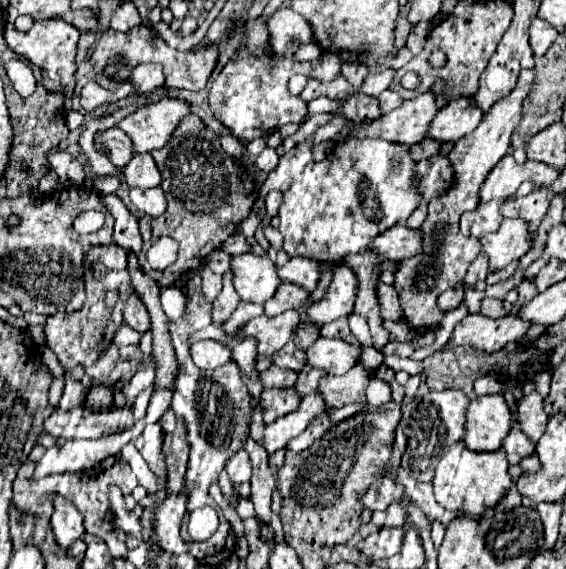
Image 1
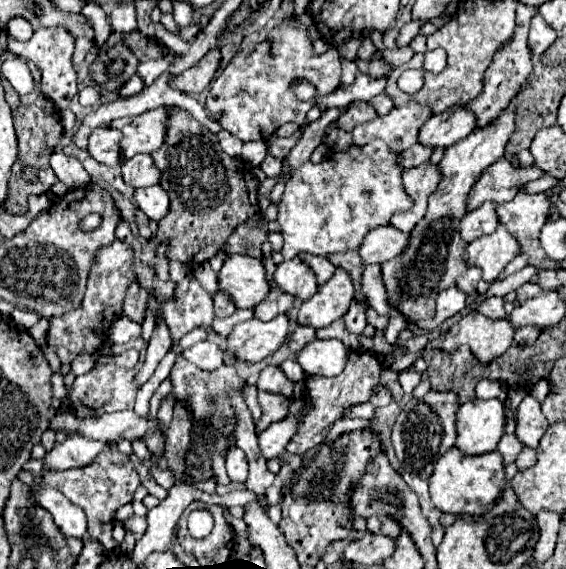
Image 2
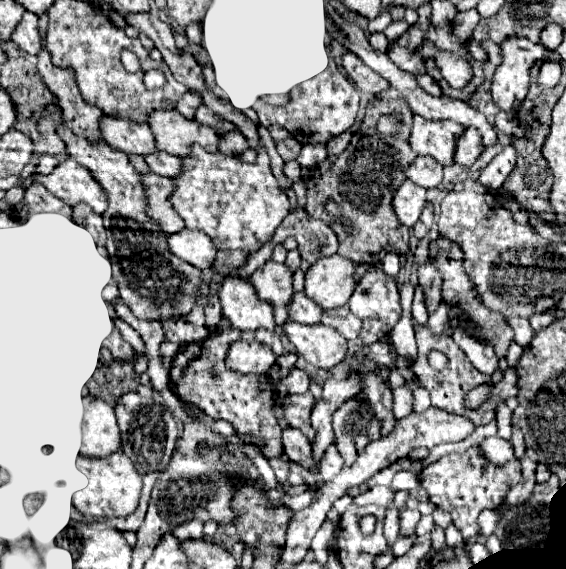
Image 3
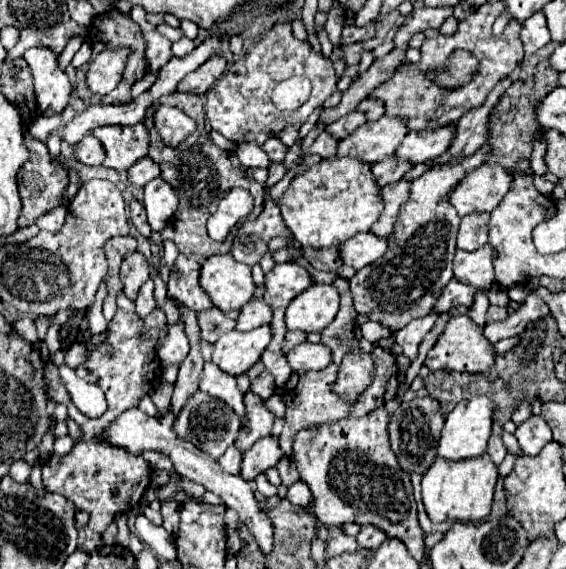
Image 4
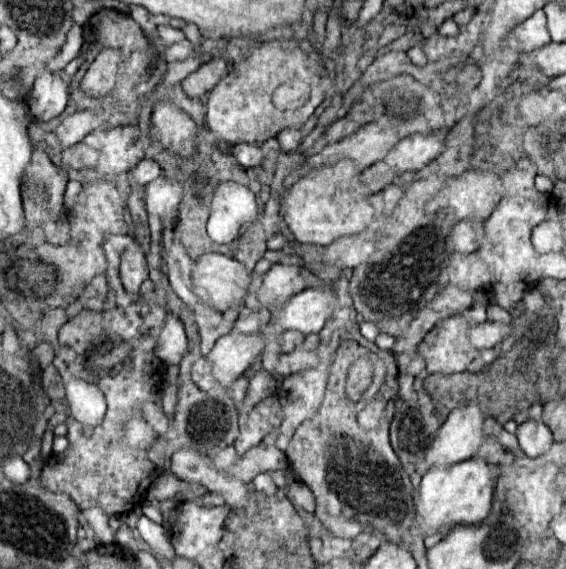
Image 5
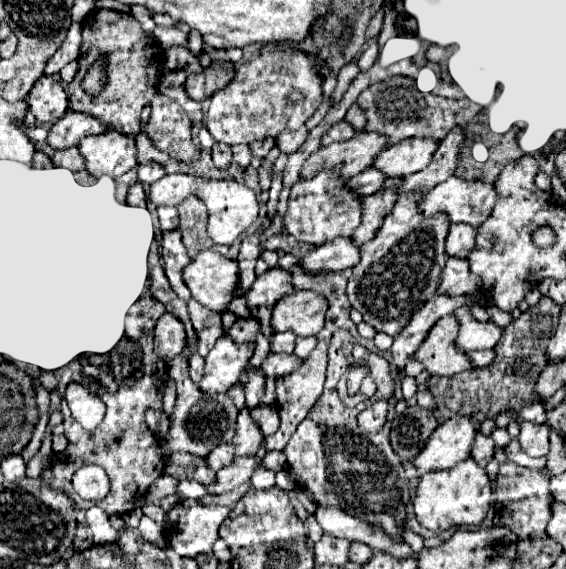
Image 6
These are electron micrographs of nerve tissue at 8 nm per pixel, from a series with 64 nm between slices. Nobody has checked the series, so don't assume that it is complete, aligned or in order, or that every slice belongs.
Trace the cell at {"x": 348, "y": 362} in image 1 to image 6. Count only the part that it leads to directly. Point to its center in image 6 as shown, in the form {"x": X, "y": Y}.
{"x": 275, "y": 366}

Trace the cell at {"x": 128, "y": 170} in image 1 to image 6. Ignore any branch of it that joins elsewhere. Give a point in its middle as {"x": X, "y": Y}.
{"x": 148, "y": 173}

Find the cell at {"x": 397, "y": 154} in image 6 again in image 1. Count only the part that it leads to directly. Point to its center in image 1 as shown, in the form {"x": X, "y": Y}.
{"x": 460, "y": 119}

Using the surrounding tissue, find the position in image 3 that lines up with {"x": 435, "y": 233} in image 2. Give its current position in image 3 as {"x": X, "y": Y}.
{"x": 130, "y": 233}

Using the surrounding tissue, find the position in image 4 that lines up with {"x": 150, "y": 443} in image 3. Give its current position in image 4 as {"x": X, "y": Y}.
{"x": 415, "y": 443}

